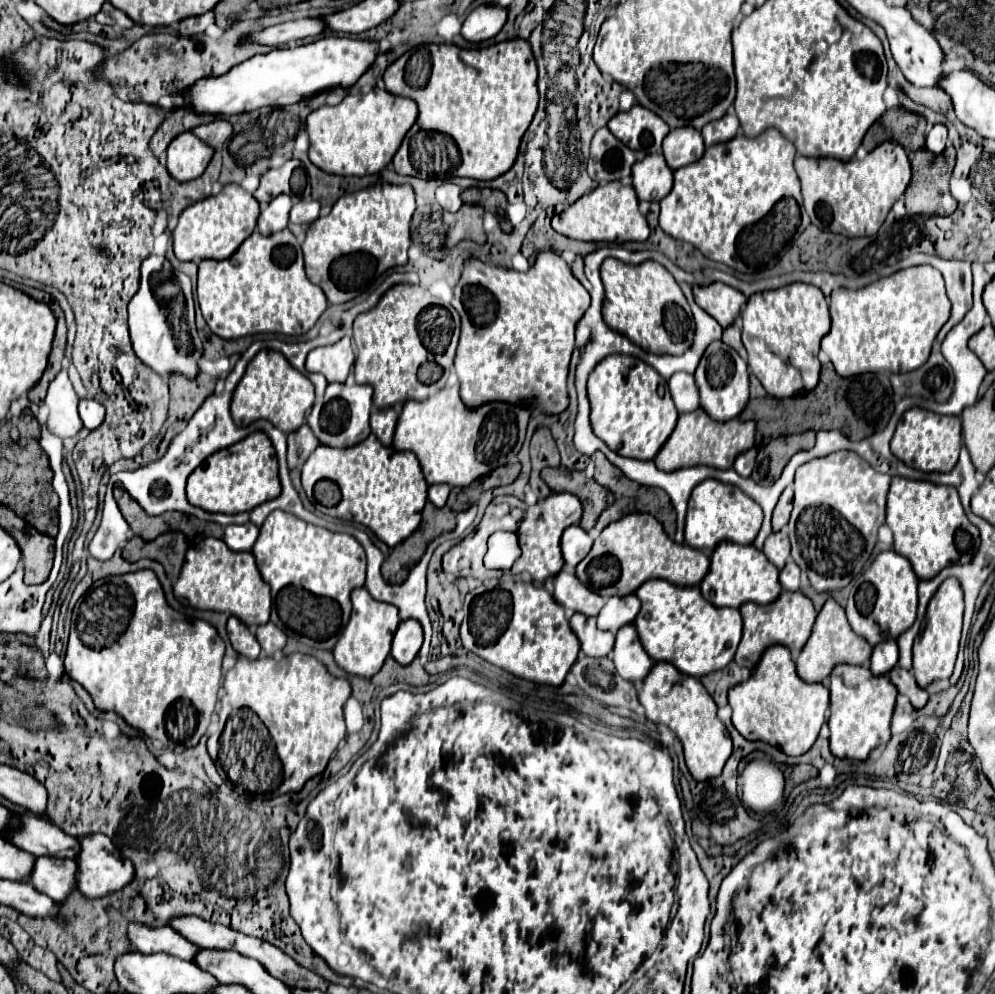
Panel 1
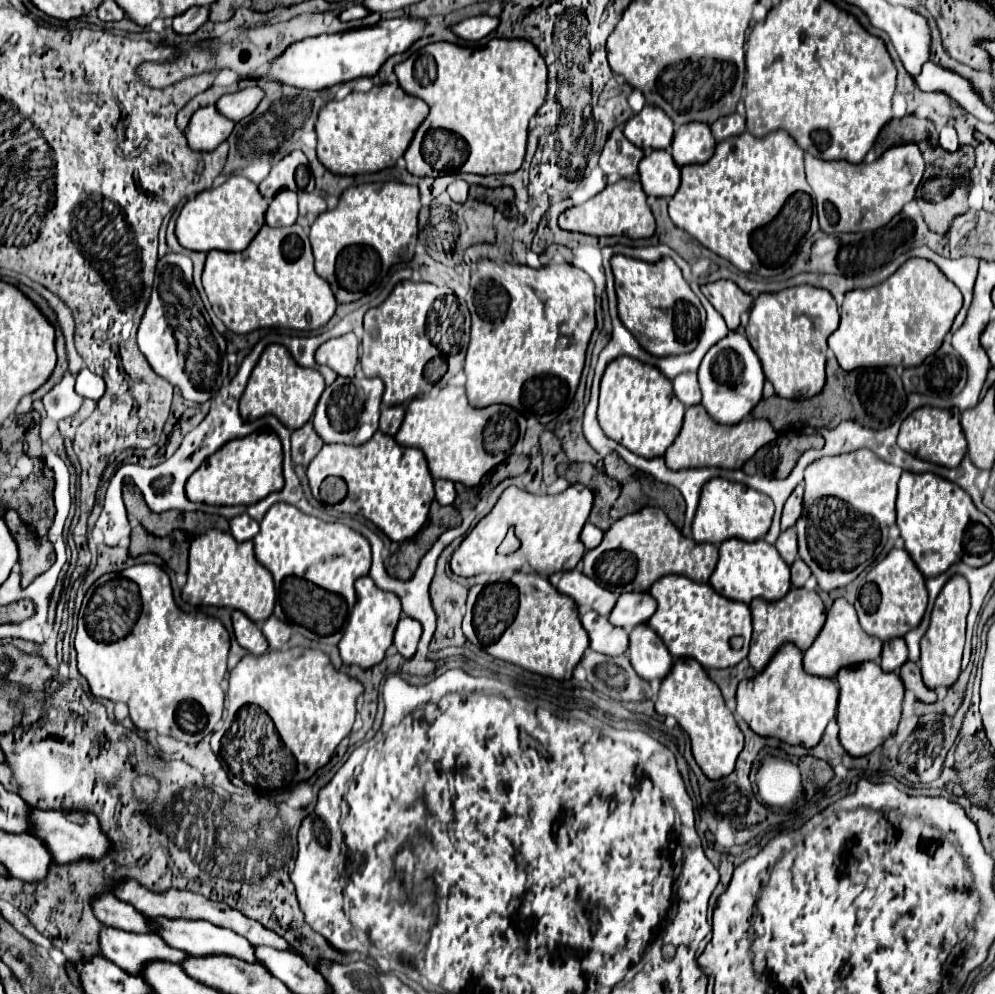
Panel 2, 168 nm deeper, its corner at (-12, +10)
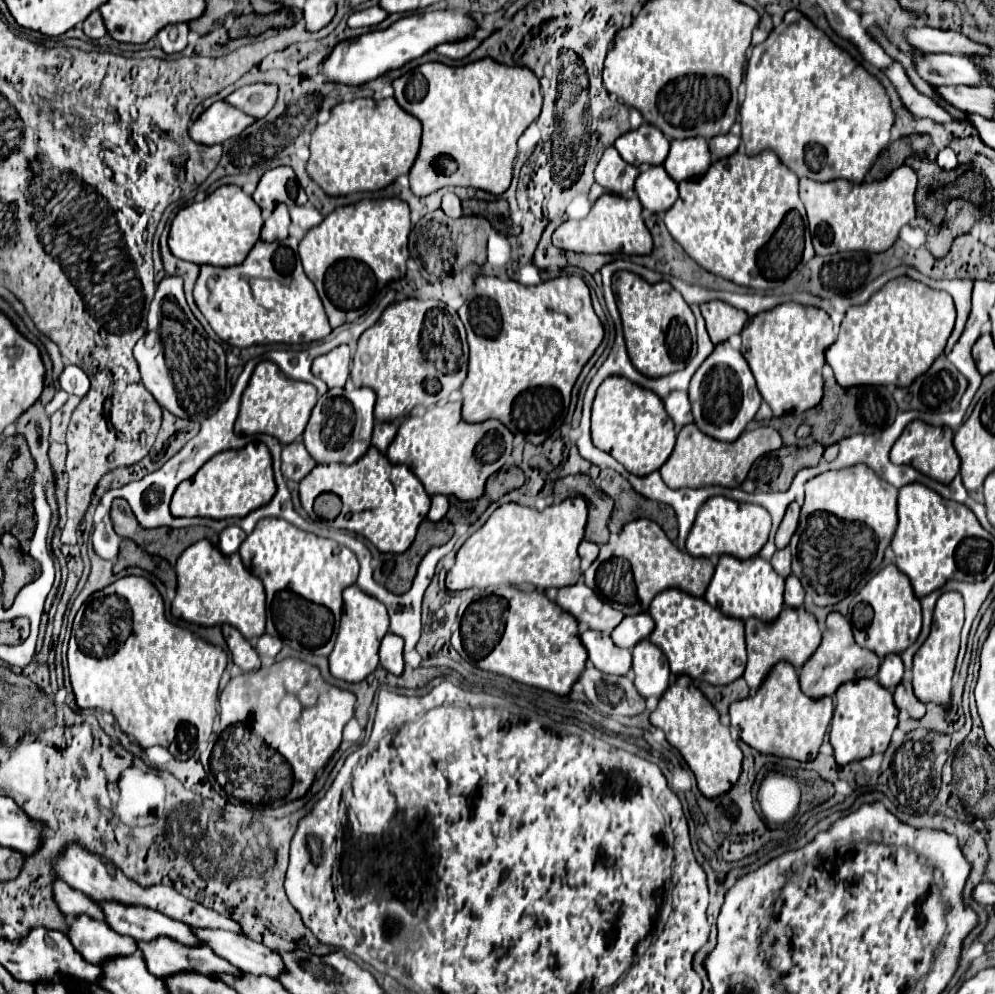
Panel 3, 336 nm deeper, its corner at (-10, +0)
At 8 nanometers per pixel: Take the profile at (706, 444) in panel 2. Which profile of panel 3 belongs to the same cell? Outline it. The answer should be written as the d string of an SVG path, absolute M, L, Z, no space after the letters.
M695 423L685 425L677 435L677 445L665 465L659 469L663 481L671 489L683 487L707 487L707 485L723 485L723 487L741 487L745 481L753 461L769 451L781 447L781 435L773 427L757 427L741 433L741 437L733 443L723 443L711 439L709 435L697 431Z

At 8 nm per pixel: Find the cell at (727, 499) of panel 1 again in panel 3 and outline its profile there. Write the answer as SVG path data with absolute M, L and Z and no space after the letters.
M711 497L697 513L693 529L687 537L687 553L693 557L711 557L711 555L735 555L737 559L755 557L761 547L767 543L771 531L771 515L751 503L737 503L725 497Z

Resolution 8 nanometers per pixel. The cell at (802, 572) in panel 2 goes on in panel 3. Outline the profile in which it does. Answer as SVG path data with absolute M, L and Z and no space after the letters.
M789 575L785 581L785 605L799 609L803 605L803 597L805 597L805 591L801 587L801 581L795 575Z

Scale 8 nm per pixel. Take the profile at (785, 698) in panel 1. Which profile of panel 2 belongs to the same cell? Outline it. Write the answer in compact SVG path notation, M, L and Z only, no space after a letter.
M781 645L777 653L771 657L767 667L757 673L753 679L745 679L739 683L737 689L737 715L759 735L763 737L775 737L789 745L801 745L801 747L815 747L827 727L827 723L837 713L837 683L835 679L815 677L805 673L803 669L803 653L797 645Z

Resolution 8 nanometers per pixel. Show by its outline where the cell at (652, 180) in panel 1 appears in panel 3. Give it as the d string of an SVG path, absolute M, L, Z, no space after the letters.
M649 167L635 181L635 193L645 209L651 213L667 211L679 197L677 183L667 175L667 171L659 167Z

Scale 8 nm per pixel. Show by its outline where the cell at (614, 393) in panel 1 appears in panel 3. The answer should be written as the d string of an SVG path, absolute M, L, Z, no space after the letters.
M609 377L599 385L593 401L591 441L597 449L613 455L629 473L649 475L669 459L675 447L675 425L653 391L625 377Z

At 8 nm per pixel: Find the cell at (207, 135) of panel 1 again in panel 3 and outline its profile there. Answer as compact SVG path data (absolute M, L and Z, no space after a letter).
M273 83L243 85L237 91L233 91L225 101L231 103L233 107L245 111L247 115L265 117L277 101L277 85L273 85Z

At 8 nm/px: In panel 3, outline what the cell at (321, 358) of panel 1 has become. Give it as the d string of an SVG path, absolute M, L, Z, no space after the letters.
M341 345L313 361L313 375L327 383L327 387L343 387L349 379L349 347Z

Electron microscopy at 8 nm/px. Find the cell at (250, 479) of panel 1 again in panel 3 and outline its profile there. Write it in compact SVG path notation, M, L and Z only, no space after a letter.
M249 443L243 449L221 451L211 457L191 479L183 481L171 499L173 517L211 517L231 519L267 505L275 495L275 481L271 469L271 453L265 443Z

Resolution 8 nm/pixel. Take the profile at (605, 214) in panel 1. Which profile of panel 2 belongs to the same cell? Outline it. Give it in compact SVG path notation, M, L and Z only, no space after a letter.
M619 179L613 185L607 185L597 197L585 201L583 205L569 207L561 213L559 225L567 231L579 231L585 235L627 235L631 239L643 239L651 237L655 233L655 219L647 205L647 195L639 181L633 179Z

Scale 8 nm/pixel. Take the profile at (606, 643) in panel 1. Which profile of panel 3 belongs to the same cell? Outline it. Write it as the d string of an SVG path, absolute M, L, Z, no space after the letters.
M585 631L581 635L589 659L599 671L609 675L627 675L631 669L631 651L617 647L609 635L599 631Z

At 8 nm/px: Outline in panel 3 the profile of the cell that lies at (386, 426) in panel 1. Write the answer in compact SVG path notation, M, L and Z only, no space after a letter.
M375 423L371 445L377 447L381 453L385 453L387 447L389 447L389 443L393 441L395 433L397 433L397 425L395 423Z

